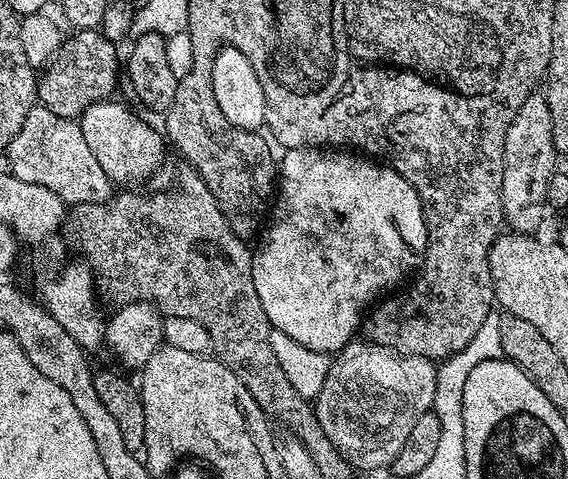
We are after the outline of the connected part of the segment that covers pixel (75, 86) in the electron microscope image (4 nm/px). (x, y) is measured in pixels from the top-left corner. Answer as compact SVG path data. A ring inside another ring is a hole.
M100 29L79 30L61 43L61 51L44 67L37 83L37 97L55 116L74 120L91 104L106 101L117 86L118 43L108 39Z

